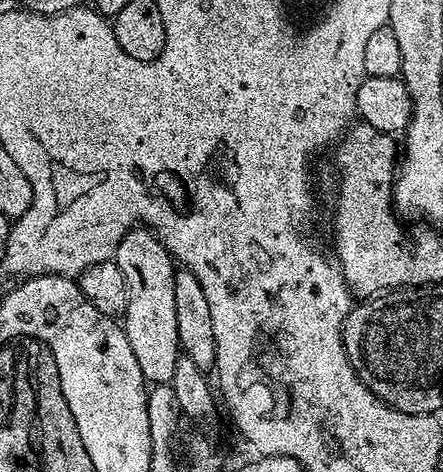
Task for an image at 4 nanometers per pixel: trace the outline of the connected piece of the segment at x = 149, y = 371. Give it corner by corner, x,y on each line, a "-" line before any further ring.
141,225
133,227
116,247
115,260
126,277
128,304
122,316
122,326
134,349
134,361
142,369
148,385
168,385
182,358
178,341
178,317
174,317
174,277
178,267
153,231

